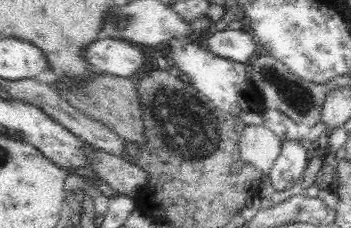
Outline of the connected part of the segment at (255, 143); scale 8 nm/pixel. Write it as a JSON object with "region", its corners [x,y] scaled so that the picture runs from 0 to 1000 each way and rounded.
{"region":[[[704,553],[684,583],[684,697],[766,772],[803,658],[803,618],[758,553]]]}

